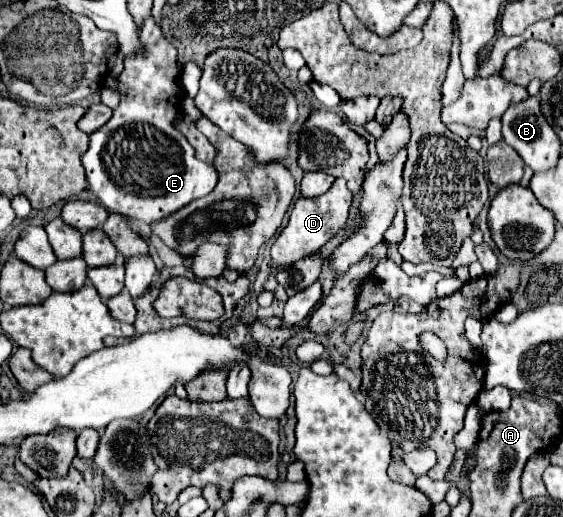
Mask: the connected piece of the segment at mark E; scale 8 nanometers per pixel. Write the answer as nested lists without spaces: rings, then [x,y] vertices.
[[[148,17],[142,25],[140,45],[142,49],[138,53],[130,53],[124,57],[124,71],[118,75],[120,105],[114,109],[112,119],[104,127],[100,127],[100,131],[90,135],[90,147],[82,155],[82,165],[86,169],[86,179],[92,193],[108,211],[120,213],[128,219],[154,223],[186,207],[190,201],[212,193],[216,187],[216,169],[208,163],[198,161],[188,139],[174,127],[174,121],[180,117],[184,99],[184,89],[180,85],[178,51],[162,35],[152,17]]]

